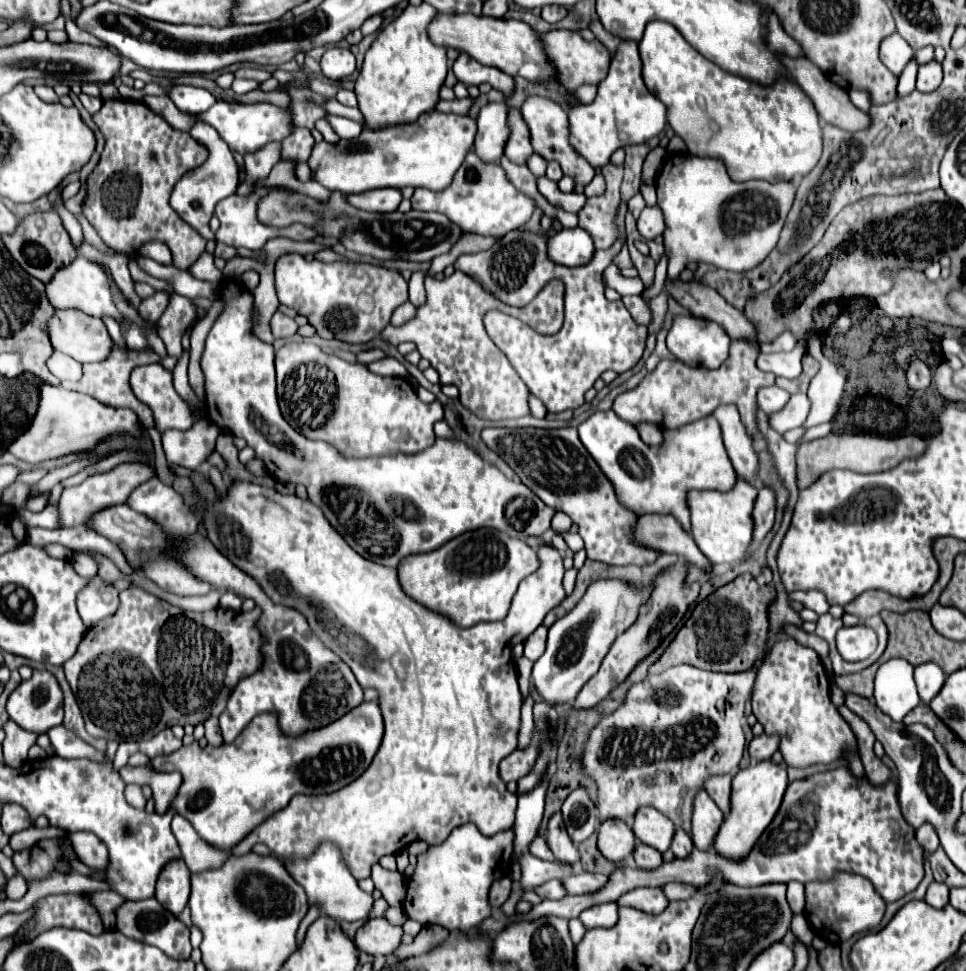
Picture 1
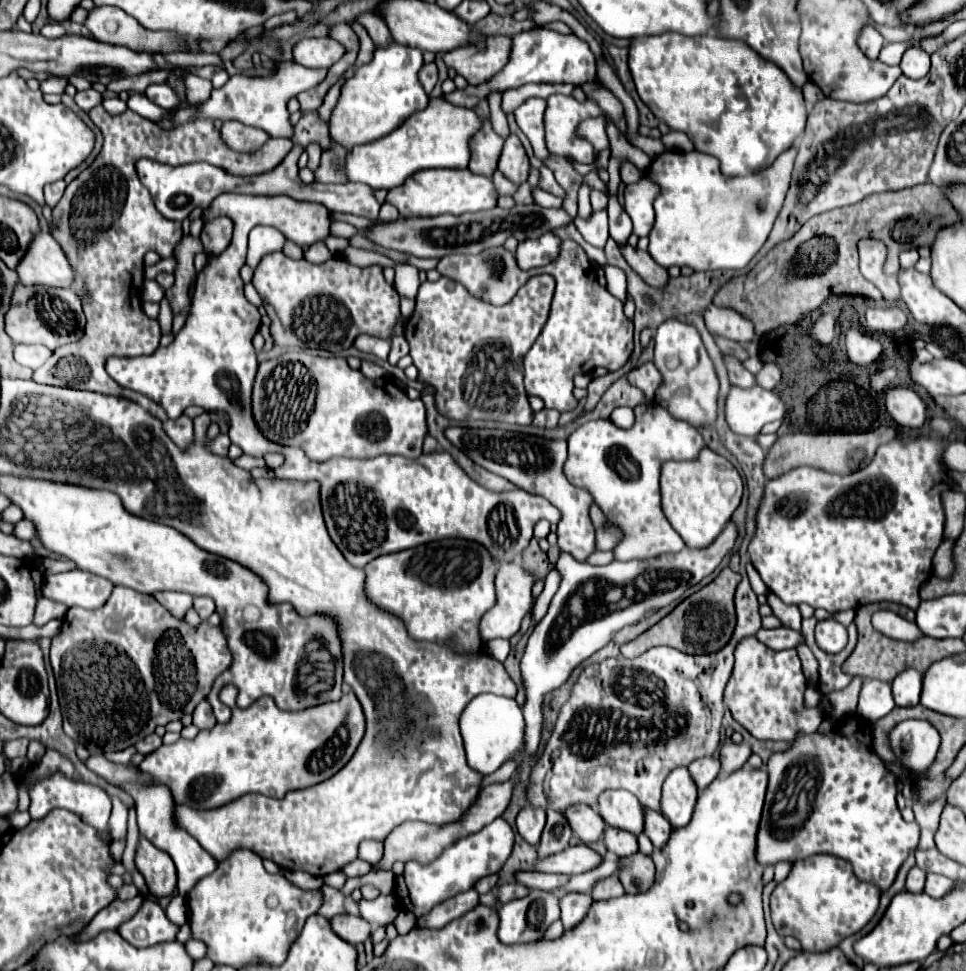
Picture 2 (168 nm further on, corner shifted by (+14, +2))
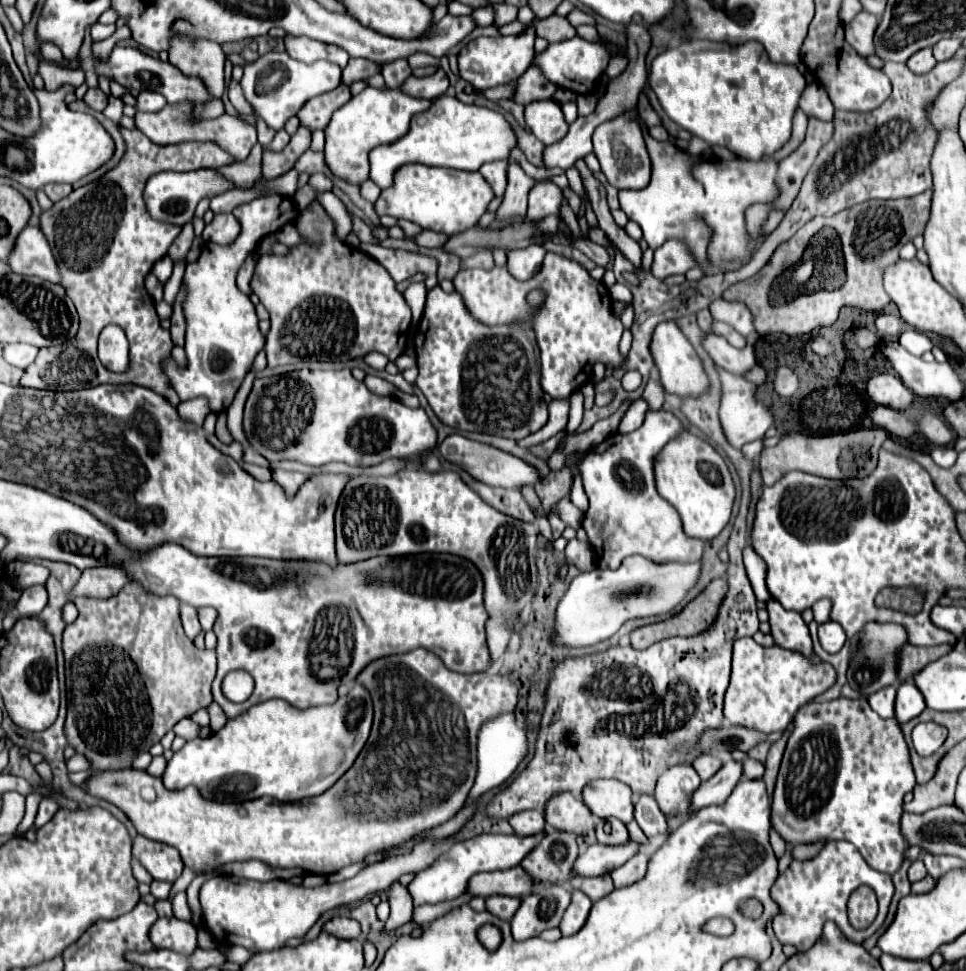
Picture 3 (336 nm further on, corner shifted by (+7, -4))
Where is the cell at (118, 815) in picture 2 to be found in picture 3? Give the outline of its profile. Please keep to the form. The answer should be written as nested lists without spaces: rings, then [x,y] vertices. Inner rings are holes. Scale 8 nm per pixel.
[[[135,857],[131,859],[131,865],[133,865],[133,875],[135,875],[135,879],[137,879],[139,883],[147,883],[147,885],[149,885],[149,883],[153,881],[153,877],[147,873],[147,869],[145,869]]]

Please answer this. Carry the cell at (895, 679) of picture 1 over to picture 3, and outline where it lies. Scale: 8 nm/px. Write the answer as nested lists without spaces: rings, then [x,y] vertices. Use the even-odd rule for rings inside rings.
[[[889,685],[877,693],[873,693],[869,697],[869,705],[871,709],[883,717],[883,719],[891,719],[895,717],[895,693],[897,693],[897,687],[895,685]]]

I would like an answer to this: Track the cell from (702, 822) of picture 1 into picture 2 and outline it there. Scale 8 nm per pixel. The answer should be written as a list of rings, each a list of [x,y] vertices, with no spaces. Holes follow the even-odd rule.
[[[686,767],[674,769],[662,785],[662,813],[672,827],[684,827],[696,805],[696,785]]]

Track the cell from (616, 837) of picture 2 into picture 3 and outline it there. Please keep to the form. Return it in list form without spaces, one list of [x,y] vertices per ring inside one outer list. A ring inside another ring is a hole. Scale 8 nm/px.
[[[609,819],[609,821],[597,821],[597,841],[603,845],[625,845],[629,841],[629,831],[627,827],[617,821],[617,819]]]

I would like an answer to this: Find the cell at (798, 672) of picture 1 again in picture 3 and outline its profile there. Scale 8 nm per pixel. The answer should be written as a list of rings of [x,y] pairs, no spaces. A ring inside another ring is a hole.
[[[751,637],[737,639],[733,645],[731,683],[725,693],[725,719],[733,725],[755,729],[759,733],[783,733],[793,723],[795,713],[829,689],[835,681],[835,669],[829,663],[809,665],[797,651],[783,647],[761,647]]]

